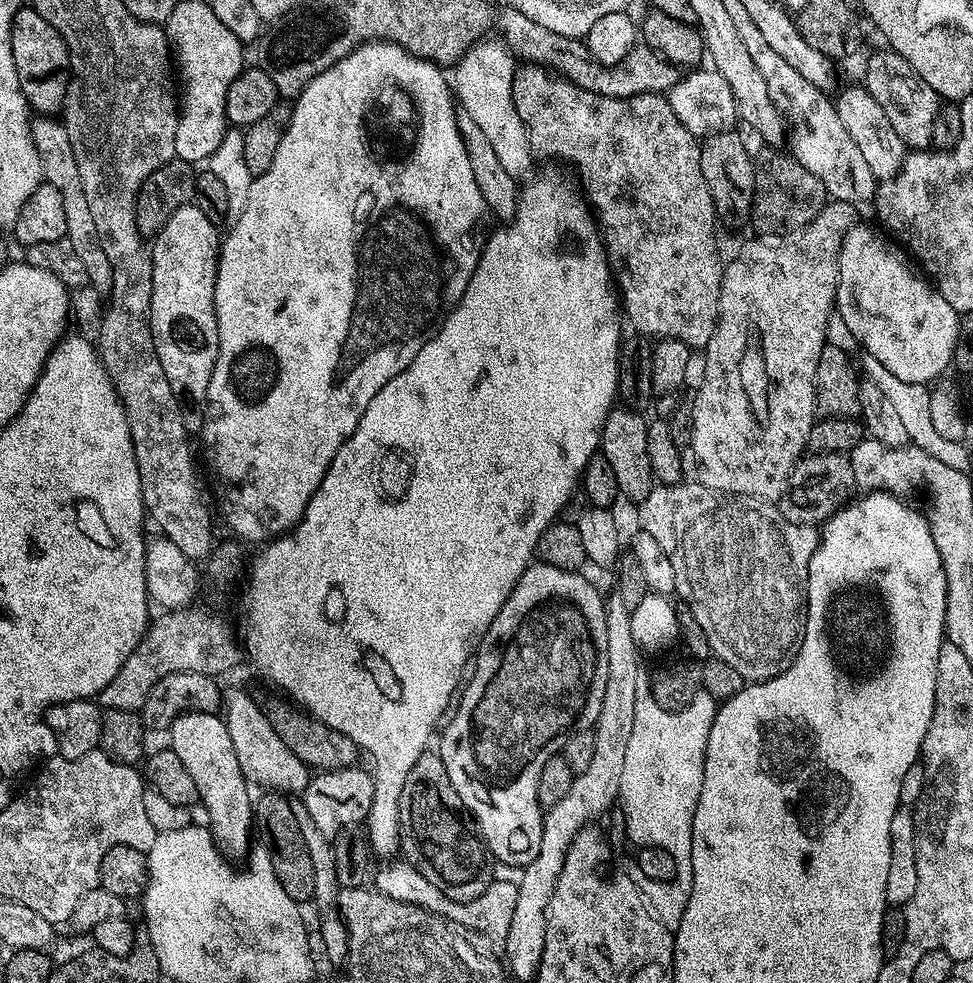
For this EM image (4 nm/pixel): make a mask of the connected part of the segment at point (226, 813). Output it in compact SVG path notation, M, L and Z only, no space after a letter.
M188 711L179 723L176 723L175 743L174 754L182 758L182 766L186 766L190 778L194 778L199 803L204 803L204 812L208 815L206 824L213 840L225 853L247 853L250 848L248 835L252 832L252 824L254 828L254 796L248 793L250 785L238 766L234 742L230 742L230 734L223 719L210 712Z

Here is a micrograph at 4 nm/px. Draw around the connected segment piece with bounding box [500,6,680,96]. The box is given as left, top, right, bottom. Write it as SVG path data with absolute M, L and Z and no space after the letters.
M508 6L500 16L500 28L504 31L503 43L521 61L538 64L574 82L582 90L590 90L603 96L634 96L642 92L664 94L674 83L679 81L677 69L658 52L647 46L634 46L617 64L600 64L594 54L590 54L587 43L580 38L570 38L566 34L554 34L554 30L546 30L546 26L538 26L531 18L526 18L517 8Z

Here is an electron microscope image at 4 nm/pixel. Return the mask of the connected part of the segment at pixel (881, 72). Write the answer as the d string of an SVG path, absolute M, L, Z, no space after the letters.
M884 50L876 52L868 60L864 68L863 87L868 93L886 110L886 118L890 118L890 124L902 138L904 144L912 150L924 150L929 147L932 140L932 119L939 110L941 97L919 76L913 74L909 69L907 61L901 59L899 53Z

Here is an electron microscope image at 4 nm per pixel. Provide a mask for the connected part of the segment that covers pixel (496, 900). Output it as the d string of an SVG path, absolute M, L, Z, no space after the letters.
M403 858L393 859L384 869L377 871L374 876L375 891L380 892L384 896L390 898L398 898L399 900L417 900L417 903L428 904L429 907L435 906L440 912L447 912L449 916L455 916L460 923L470 923L477 925L487 932L485 941L503 942L507 938L507 931L511 928L511 918L514 916L515 903L518 900L518 888L516 884L510 882L498 882L493 880L488 885L488 889L482 893L476 900L471 902L463 902L459 907L453 907L451 900L441 894L430 881L422 878L422 874L413 864L408 863Z

